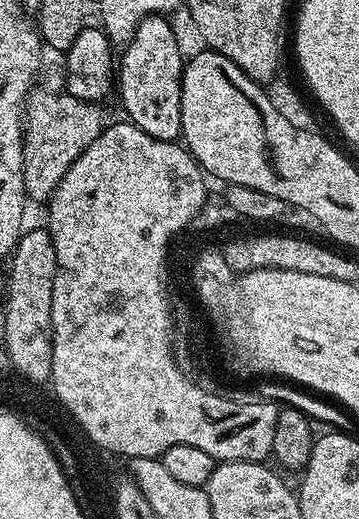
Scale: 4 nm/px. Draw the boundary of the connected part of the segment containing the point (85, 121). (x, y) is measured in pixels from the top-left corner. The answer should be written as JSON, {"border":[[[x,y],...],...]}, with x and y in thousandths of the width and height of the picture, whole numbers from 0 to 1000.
{"border":[[[106,170],[86,179],[72,195],[72,216],[67,222],[67,264],[61,270],[61,291],[67,293],[67,362],[75,383],[125,391],[150,376],[150,364],[167,355],[178,331],[201,324],[201,316],[279,262],[279,254],[301,241],[301,225],[284,214],[287,206],[270,197],[237,197],[212,185],[181,177],[142,179],[120,170]]]}

